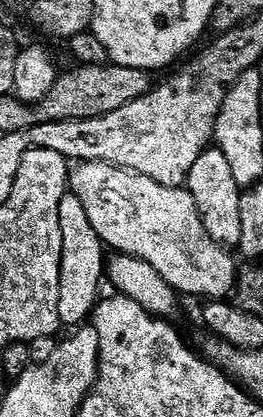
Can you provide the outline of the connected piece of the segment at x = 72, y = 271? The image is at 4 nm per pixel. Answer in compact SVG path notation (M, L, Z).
M72 194L67 195L65 200L60 202L60 218L65 222L64 228L69 235L62 241L62 261L60 262L60 325L82 326L94 315L94 308L100 299L98 291L104 284L104 256L101 247L93 248L85 244L78 235L89 229L90 223L84 214L84 205L80 198Z

